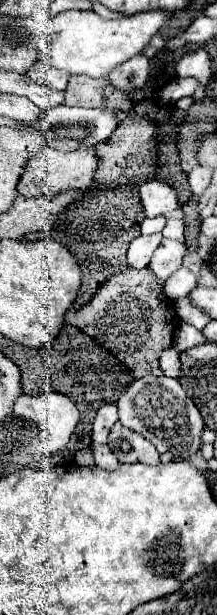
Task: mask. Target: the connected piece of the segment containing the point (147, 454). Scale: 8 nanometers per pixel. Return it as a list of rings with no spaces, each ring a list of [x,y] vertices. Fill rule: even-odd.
[[[121,422],[111,426],[107,444],[121,462],[143,462],[151,466],[159,464],[159,452],[155,452],[155,446],[137,432],[125,428]]]

